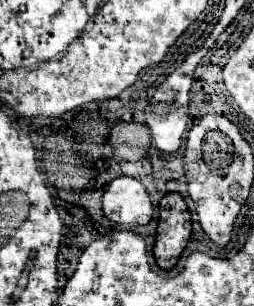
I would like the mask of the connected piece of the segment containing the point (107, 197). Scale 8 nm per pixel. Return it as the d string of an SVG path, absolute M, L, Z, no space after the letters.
M132 177L114 179L102 197L102 213L112 223L146 225L152 219L152 211L144 185Z

